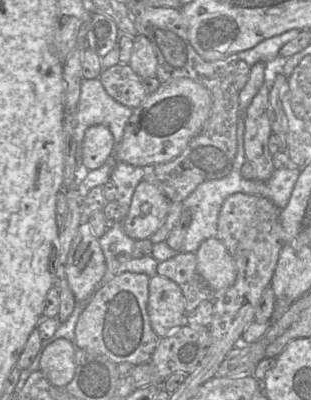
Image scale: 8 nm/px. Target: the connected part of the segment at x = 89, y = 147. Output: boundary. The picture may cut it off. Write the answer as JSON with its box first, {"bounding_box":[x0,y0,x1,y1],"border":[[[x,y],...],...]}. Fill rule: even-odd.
{"bounding_box":[82,124,116,170],"border":[[[102,124],[89,127],[82,142],[82,162],[88,170],[102,167],[111,161],[116,144],[110,129]]]}

